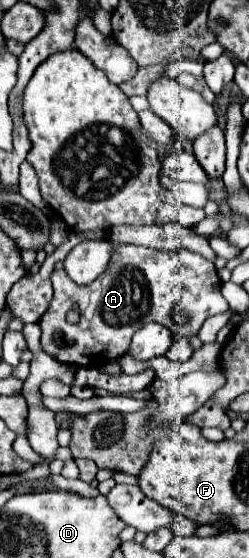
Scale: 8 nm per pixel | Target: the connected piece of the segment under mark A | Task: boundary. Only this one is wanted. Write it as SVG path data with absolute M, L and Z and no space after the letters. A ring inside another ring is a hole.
M114 243L112 261L96 281L88 285L76 285L64 269L54 269L50 279L54 287L54 299L46 315L42 315L38 321L42 331L40 345L52 359L66 365L98 369L108 361L120 359L128 351L132 335L150 321L168 327L172 331L172 341L198 335L202 323L208 317L228 309L228 303L220 293L220 277L214 263L188 249L180 249L178 253ZM176 303L180 303L190 313L190 323L186 327L178 327L172 321L172 307ZM72 305L80 307L82 319L76 325L66 325L66 313ZM56 331L62 331L72 347L56 347L52 341Z

